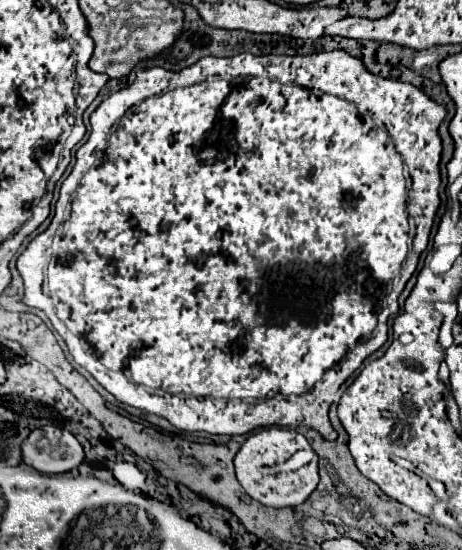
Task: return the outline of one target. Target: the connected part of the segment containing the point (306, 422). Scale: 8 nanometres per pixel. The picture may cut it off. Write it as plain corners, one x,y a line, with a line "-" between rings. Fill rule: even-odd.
330,50
330,52
320,52
320,54
308,54
308,56
252,56
252,54
244,52
244,54
238,54
238,56
232,56
232,58
204,56
196,64
192,64
188,68
182,68
182,70
166,70
162,66
140,68
136,72
136,80
130,86
126,86
126,88
114,92
112,96
108,96
106,100
102,100
100,106
92,112
90,116
92,127
90,138
84,146
80,146
76,150
76,166
70,172
70,176
62,182
60,198
56,202
56,214
54,214
48,230
38,234
16,260
16,268
18,268
18,272
24,280
24,304
28,304
30,308
42,310
50,320
54,320
54,316
58,316
58,320
62,320
62,328
54,328
54,330
64,338
74,362
78,366
86,368
118,402
124,402
128,406
134,406
134,408
146,410
150,414
162,416
172,426
176,426
178,430
234,436
234,434
248,434
256,428
270,428
270,426
288,426
288,428
306,426
306,428
314,428
316,432
320,432
326,440
336,440
336,430
332,428
332,424
328,420
328,408
334,402
334,394
348,380
348,376
354,370
358,370
360,364
386,342
386,330
388,330
386,320
388,320
390,314
398,312
398,294
402,292
404,284
412,276
422,250
428,246
432,220
434,220
436,208
440,204
440,194
438,194
438,188
440,188
440,170
438,170
440,154
434,154
434,148
432,148
434,142
432,140
440,140
438,126
440,126
444,114
446,114
446,110
440,104
432,102
416,86
404,84
400,80
390,80
390,78
370,74
360,58
350,56
344,50
-
398,154
402,156
402,162
410,168
412,188
410,188
409,196
406,188
404,188
402,162
400,162
-
408,213
414,218
414,222
418,224
414,244
410,246
410,252
408,252

